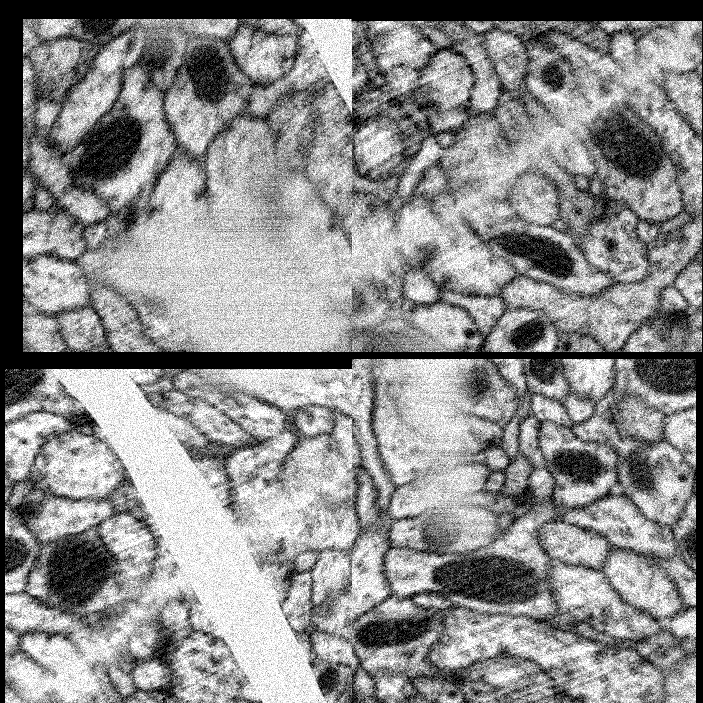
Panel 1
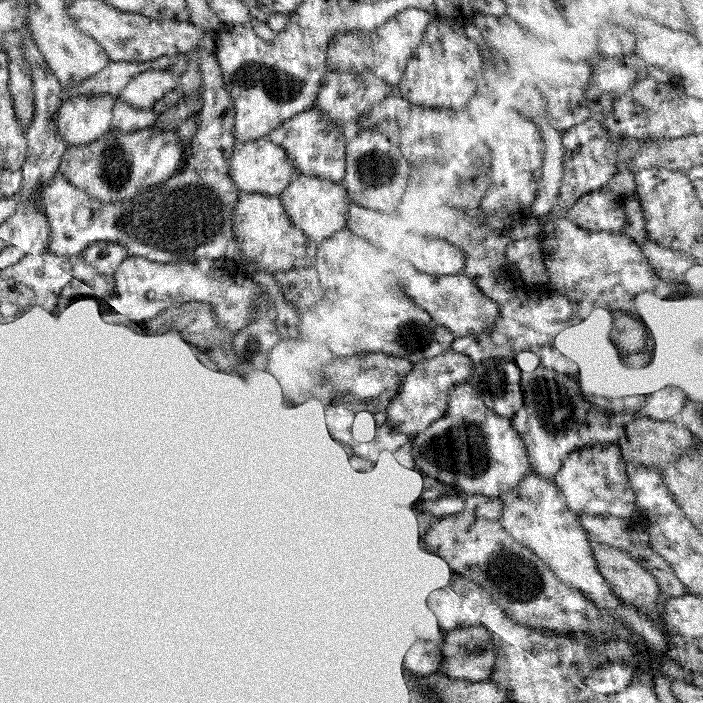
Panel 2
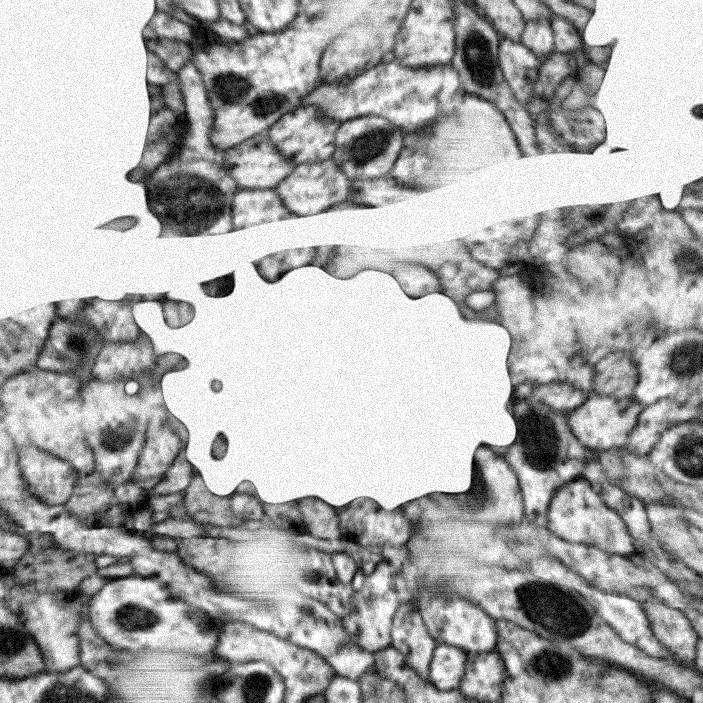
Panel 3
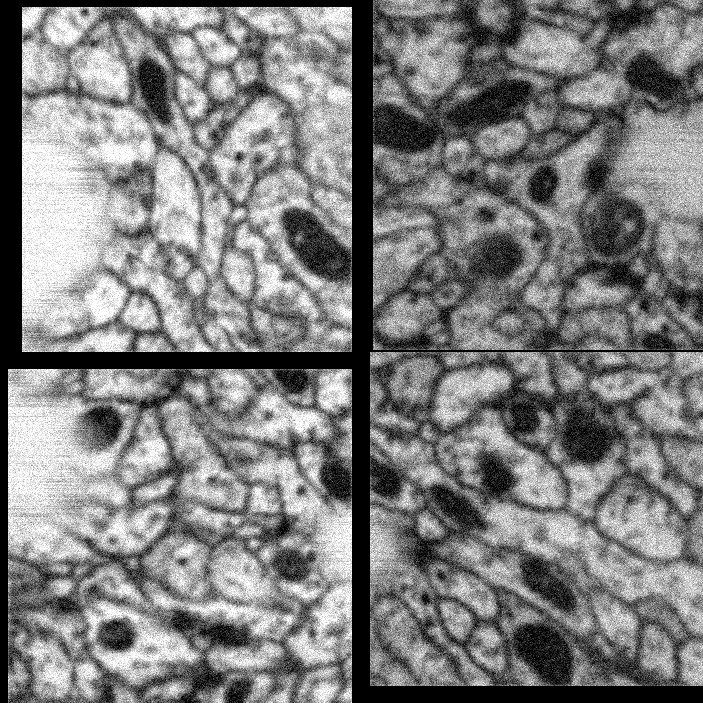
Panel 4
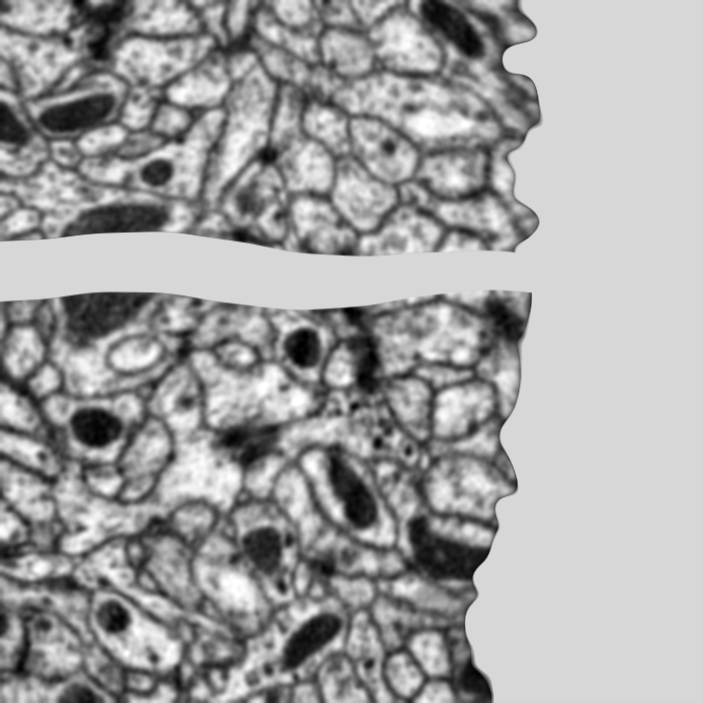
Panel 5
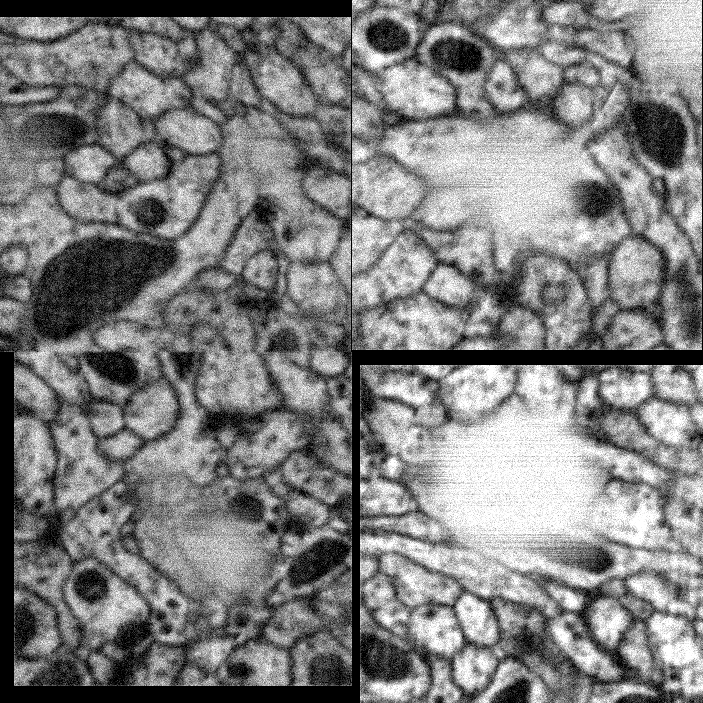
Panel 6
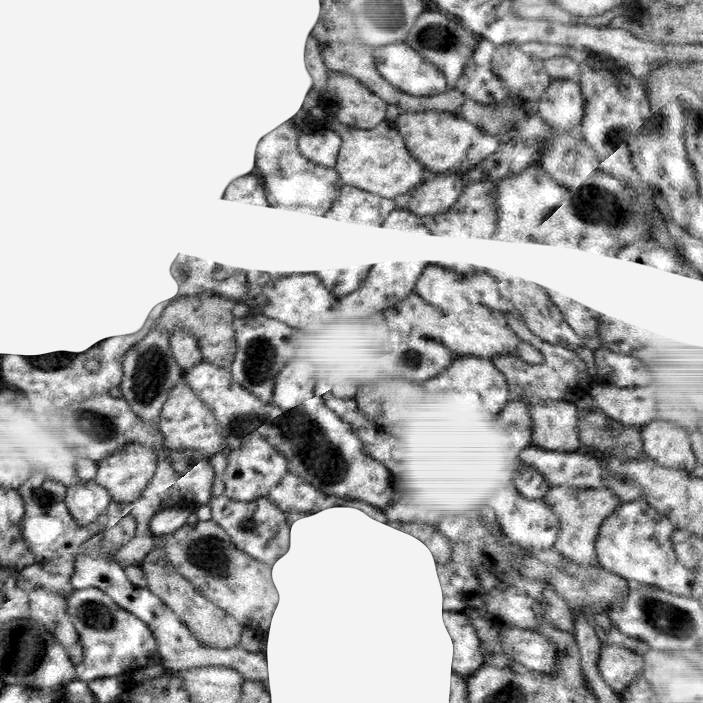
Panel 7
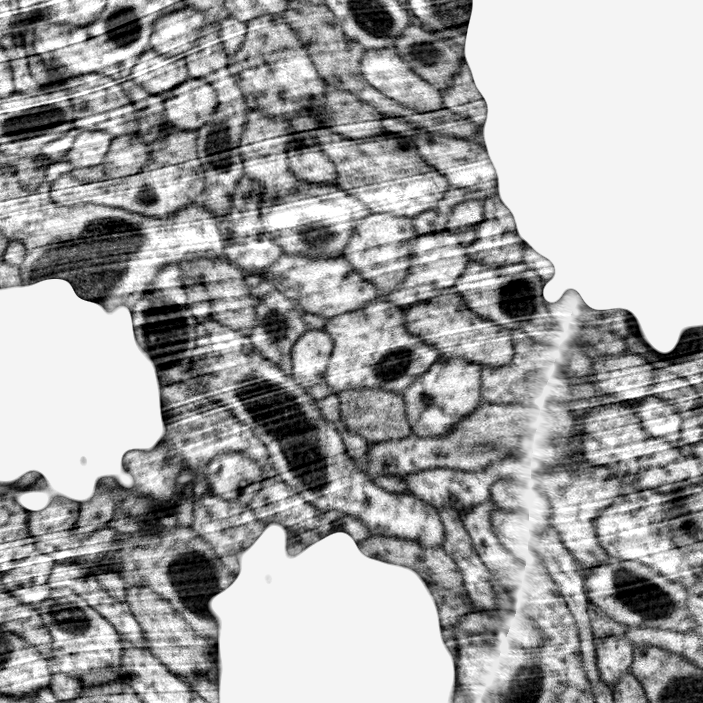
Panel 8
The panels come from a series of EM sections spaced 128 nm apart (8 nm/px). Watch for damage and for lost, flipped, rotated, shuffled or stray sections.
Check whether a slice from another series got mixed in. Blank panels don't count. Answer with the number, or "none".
none

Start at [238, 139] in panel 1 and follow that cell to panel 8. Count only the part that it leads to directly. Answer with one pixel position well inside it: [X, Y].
[637, 526]

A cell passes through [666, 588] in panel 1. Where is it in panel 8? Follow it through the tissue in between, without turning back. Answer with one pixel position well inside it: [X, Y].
[381, 251]

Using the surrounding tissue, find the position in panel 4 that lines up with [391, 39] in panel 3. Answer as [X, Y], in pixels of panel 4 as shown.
[74, 65]

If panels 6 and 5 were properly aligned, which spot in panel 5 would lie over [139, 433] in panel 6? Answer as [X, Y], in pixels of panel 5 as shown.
[139, 483]

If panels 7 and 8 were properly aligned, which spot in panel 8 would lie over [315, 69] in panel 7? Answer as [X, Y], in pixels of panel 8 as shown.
[301, 71]

